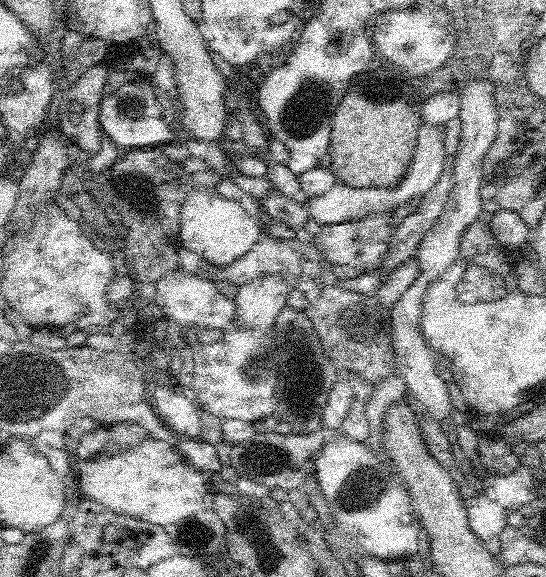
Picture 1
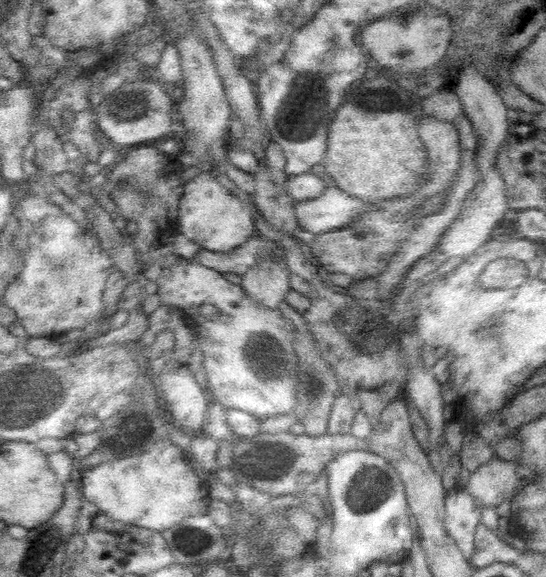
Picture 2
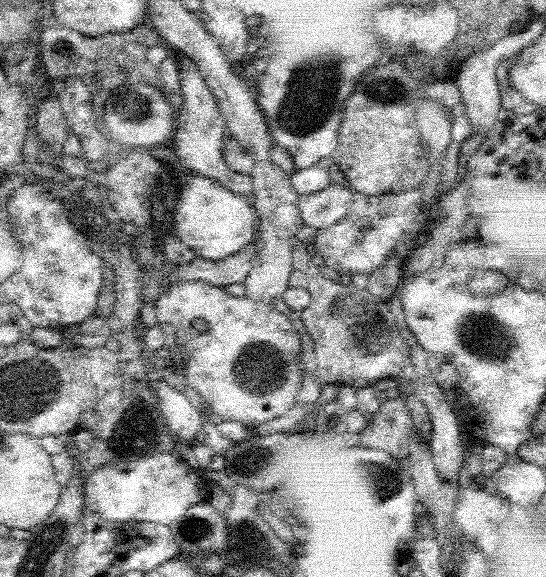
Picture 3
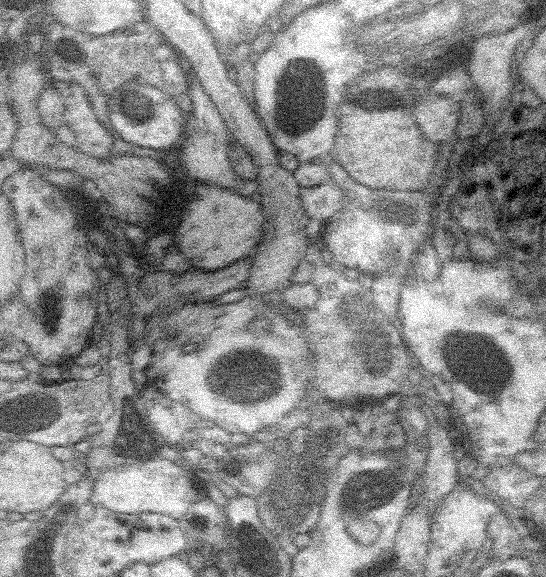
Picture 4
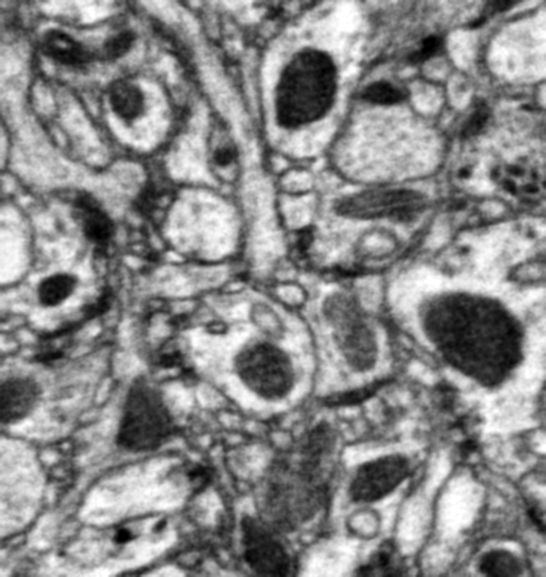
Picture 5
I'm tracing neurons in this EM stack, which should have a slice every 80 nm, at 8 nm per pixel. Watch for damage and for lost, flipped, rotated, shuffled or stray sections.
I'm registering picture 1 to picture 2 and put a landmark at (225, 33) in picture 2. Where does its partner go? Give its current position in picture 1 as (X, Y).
(219, 45)

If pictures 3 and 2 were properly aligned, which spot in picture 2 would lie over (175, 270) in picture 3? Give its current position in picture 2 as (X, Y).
(178, 259)

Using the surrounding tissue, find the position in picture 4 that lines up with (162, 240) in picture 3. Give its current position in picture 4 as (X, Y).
(163, 251)

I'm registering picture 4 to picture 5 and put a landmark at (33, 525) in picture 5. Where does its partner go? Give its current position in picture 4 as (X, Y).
(54, 501)

